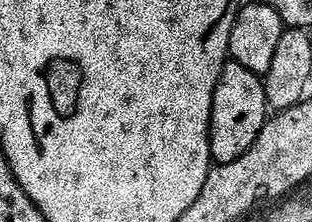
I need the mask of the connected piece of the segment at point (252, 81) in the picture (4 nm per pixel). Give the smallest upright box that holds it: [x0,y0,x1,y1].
[209,60,271,165]

